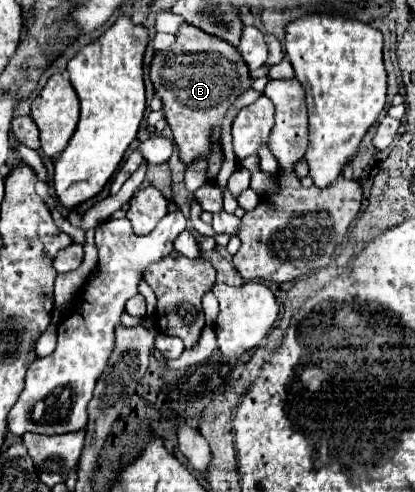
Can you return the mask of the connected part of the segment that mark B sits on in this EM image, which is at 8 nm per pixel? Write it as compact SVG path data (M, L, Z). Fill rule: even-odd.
M181 24L177 34L175 34L175 44L167 50L161 50L155 54L155 58L151 60L149 66L149 78L153 82L153 88L157 92L157 96L163 102L163 114L165 120L173 132L173 140L179 148L179 156L183 164L191 164L193 160L197 160L201 154L209 154L209 178L215 178L223 158L219 154L221 150L221 120L225 116L225 112L229 110L229 104L233 104L233 100L251 88L251 78L249 78L249 68L243 62L241 54L231 46L225 44L223 40L217 40L205 32L201 32L199 28L193 28L191 24Z

